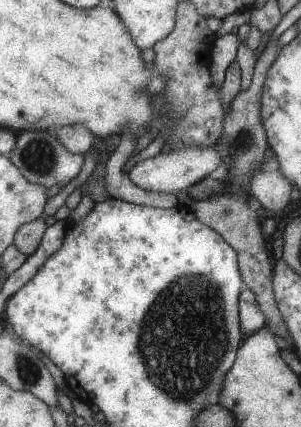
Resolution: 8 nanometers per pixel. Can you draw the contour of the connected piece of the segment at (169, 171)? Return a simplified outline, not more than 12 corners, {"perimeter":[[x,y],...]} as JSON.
{"perimeter":[[215,145],[161,150],[128,172],[135,186],[181,192],[221,165]]}

